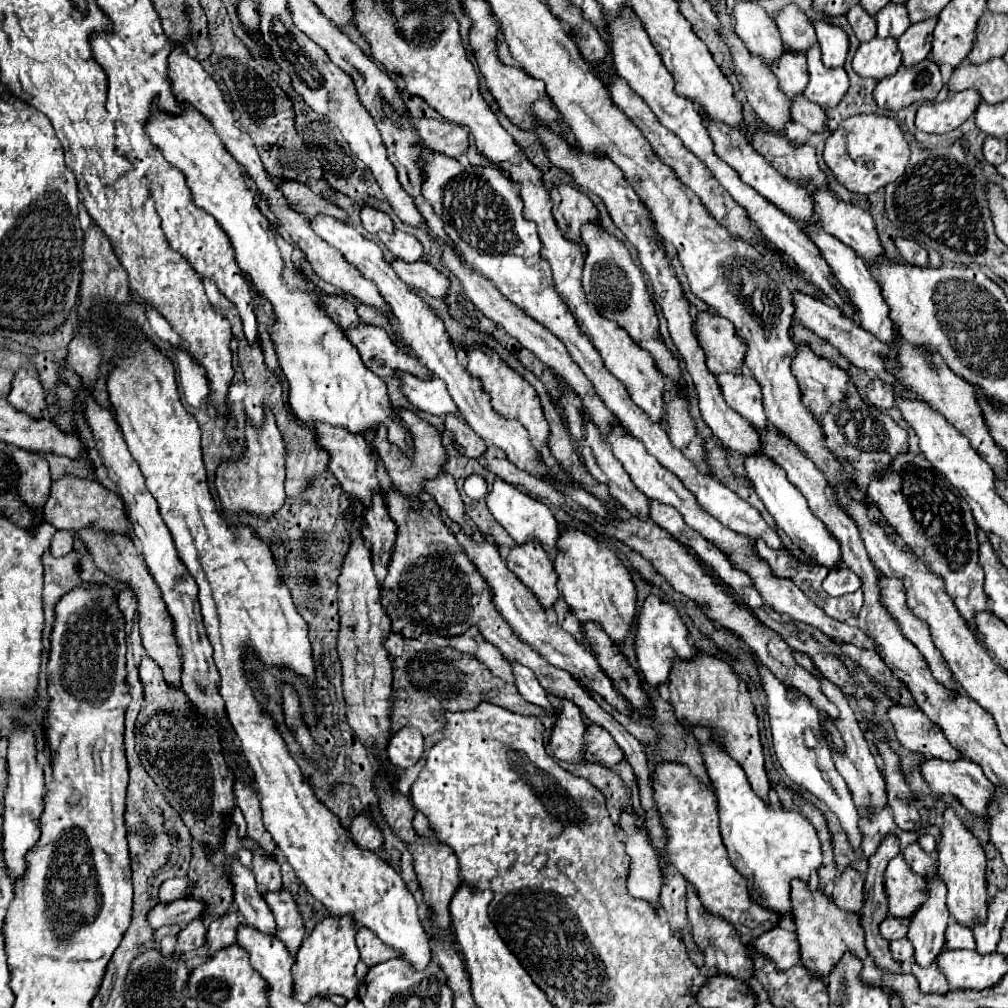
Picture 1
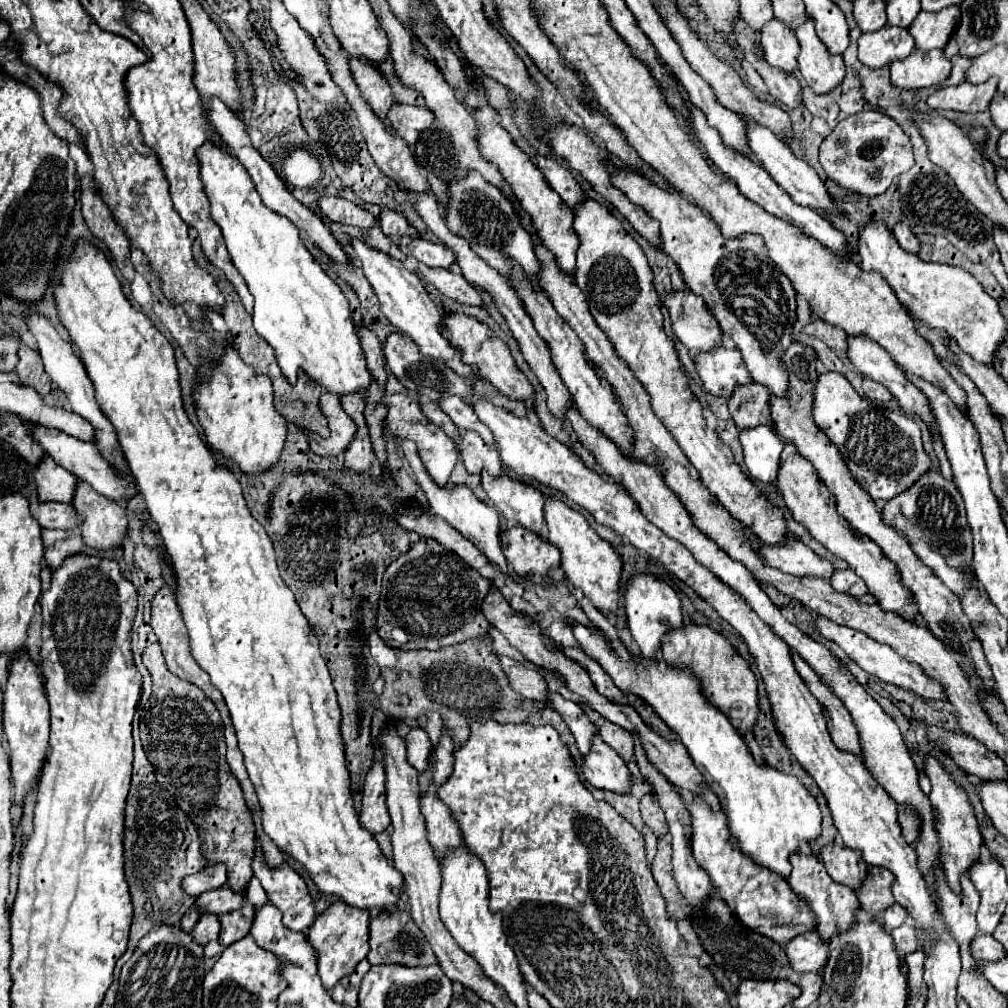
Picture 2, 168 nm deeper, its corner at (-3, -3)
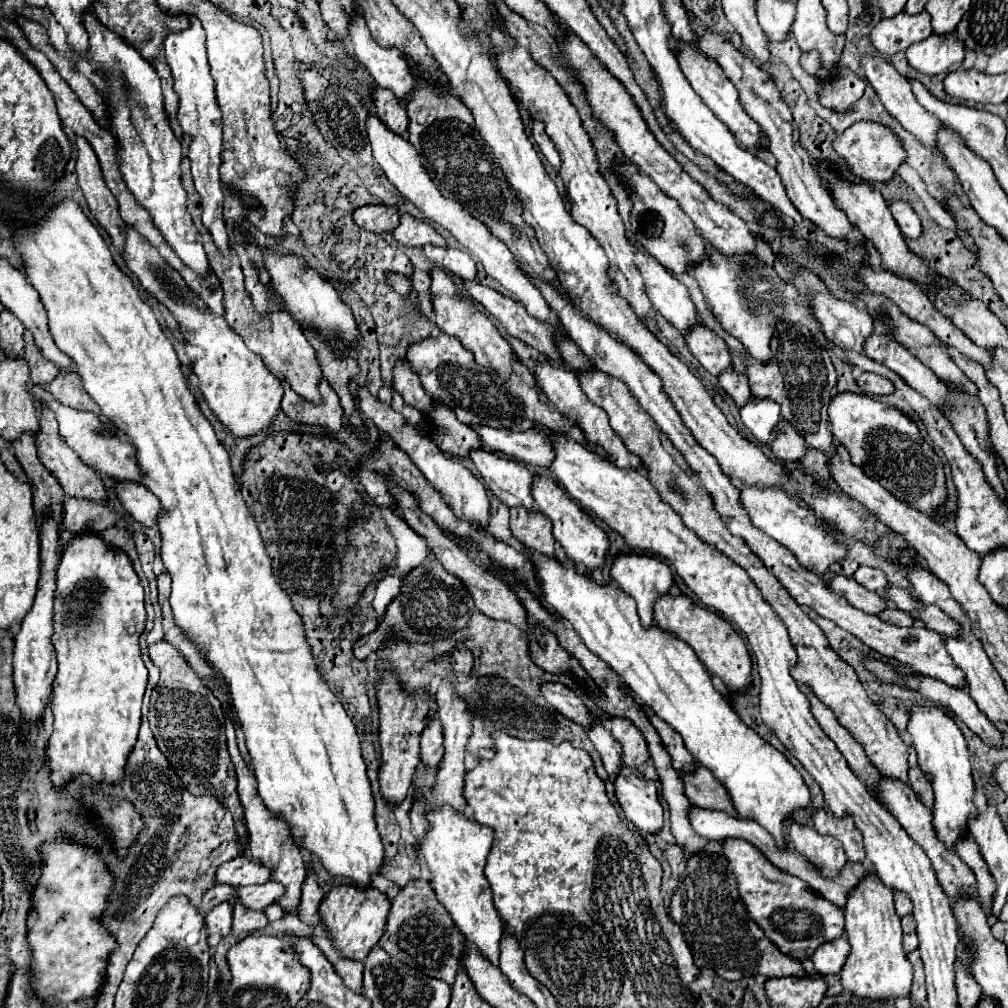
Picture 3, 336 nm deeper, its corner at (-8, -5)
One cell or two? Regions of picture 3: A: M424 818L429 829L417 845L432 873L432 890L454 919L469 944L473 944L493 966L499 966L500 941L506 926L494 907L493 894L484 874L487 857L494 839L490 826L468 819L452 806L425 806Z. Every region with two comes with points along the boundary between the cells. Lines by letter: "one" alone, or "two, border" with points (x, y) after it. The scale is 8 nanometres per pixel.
A: one

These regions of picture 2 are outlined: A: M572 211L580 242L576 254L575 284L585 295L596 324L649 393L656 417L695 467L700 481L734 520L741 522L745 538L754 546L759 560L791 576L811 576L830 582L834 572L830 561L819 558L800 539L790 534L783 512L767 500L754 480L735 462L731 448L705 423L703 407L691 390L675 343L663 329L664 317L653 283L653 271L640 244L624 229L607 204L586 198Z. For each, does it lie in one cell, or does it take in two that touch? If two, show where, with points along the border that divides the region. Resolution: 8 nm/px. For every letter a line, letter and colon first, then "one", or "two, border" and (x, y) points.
A: two, border (743, 526), (745, 525), (752, 533), (768, 543), (780, 541), (790, 535)

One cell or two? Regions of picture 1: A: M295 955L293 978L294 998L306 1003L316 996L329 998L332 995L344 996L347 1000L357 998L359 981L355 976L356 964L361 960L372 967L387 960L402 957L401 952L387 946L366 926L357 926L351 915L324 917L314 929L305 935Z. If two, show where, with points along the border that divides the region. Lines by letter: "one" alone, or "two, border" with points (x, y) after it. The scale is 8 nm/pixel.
A: two, border (358, 926), (354, 939), (360, 959)

